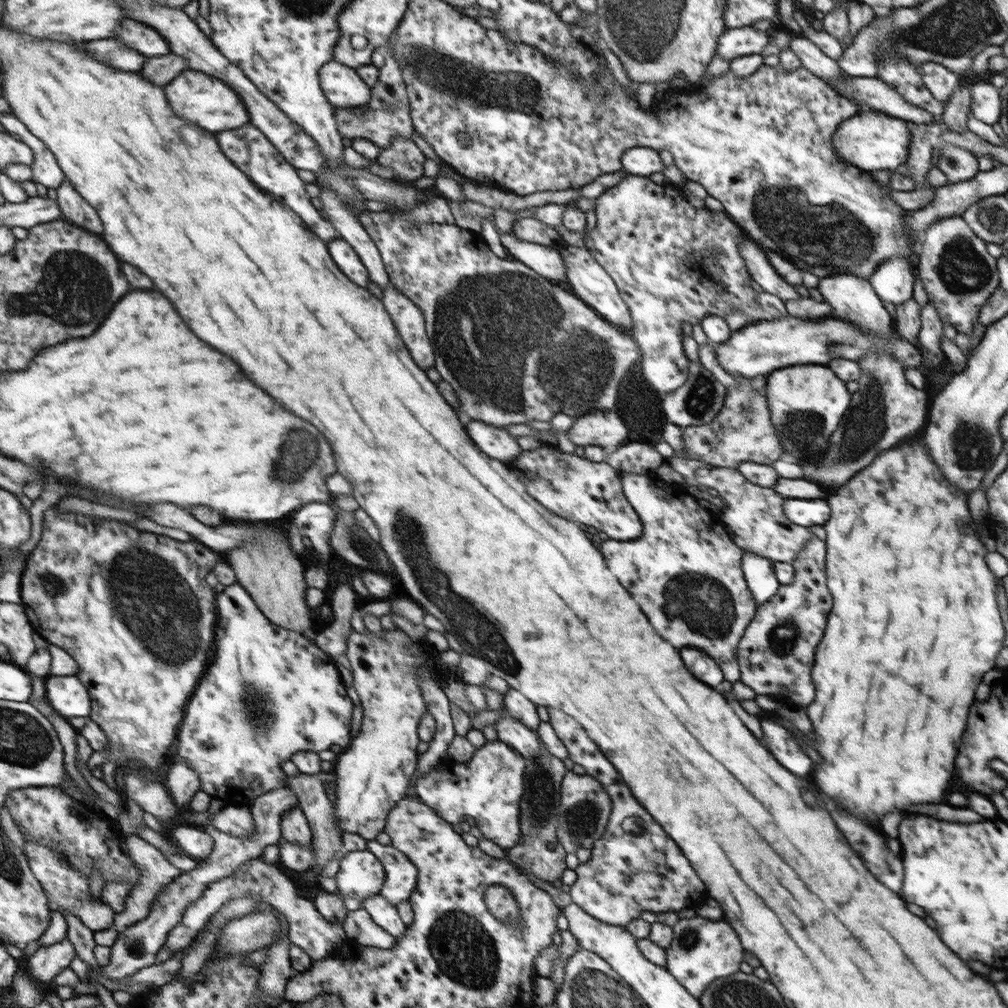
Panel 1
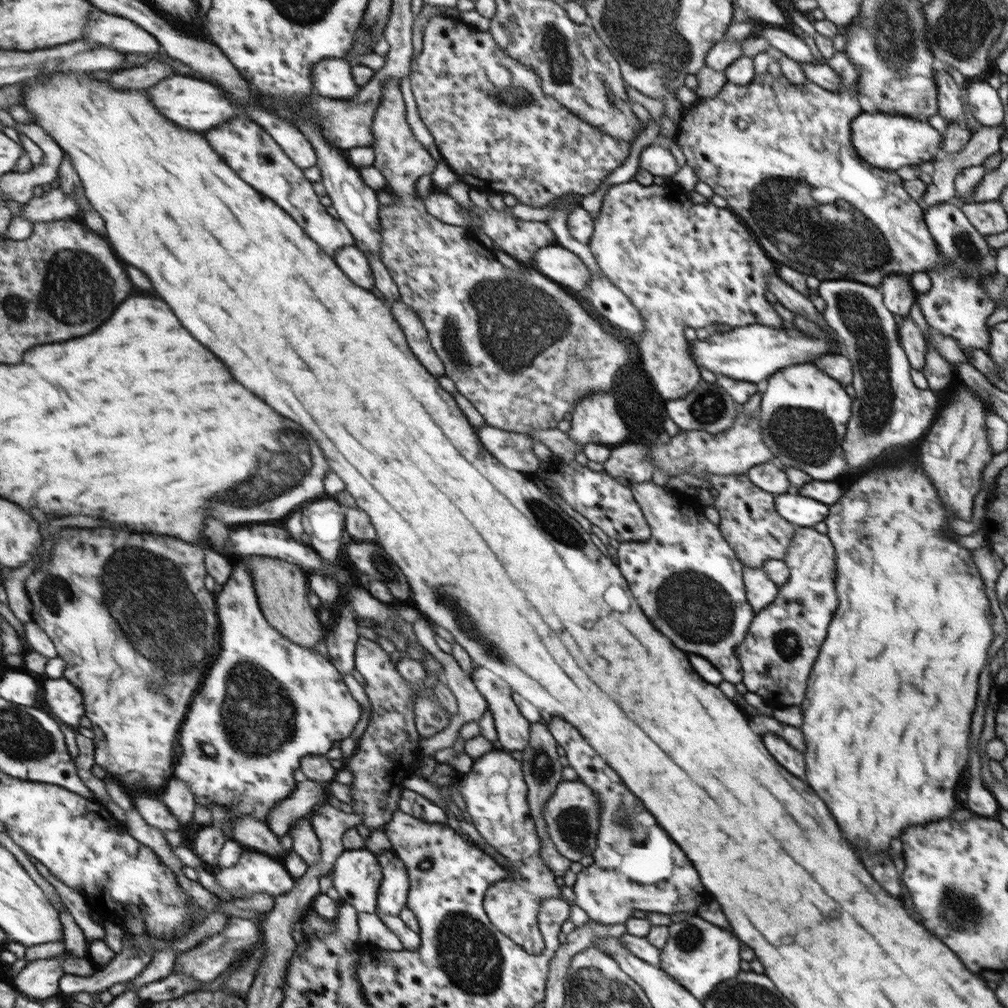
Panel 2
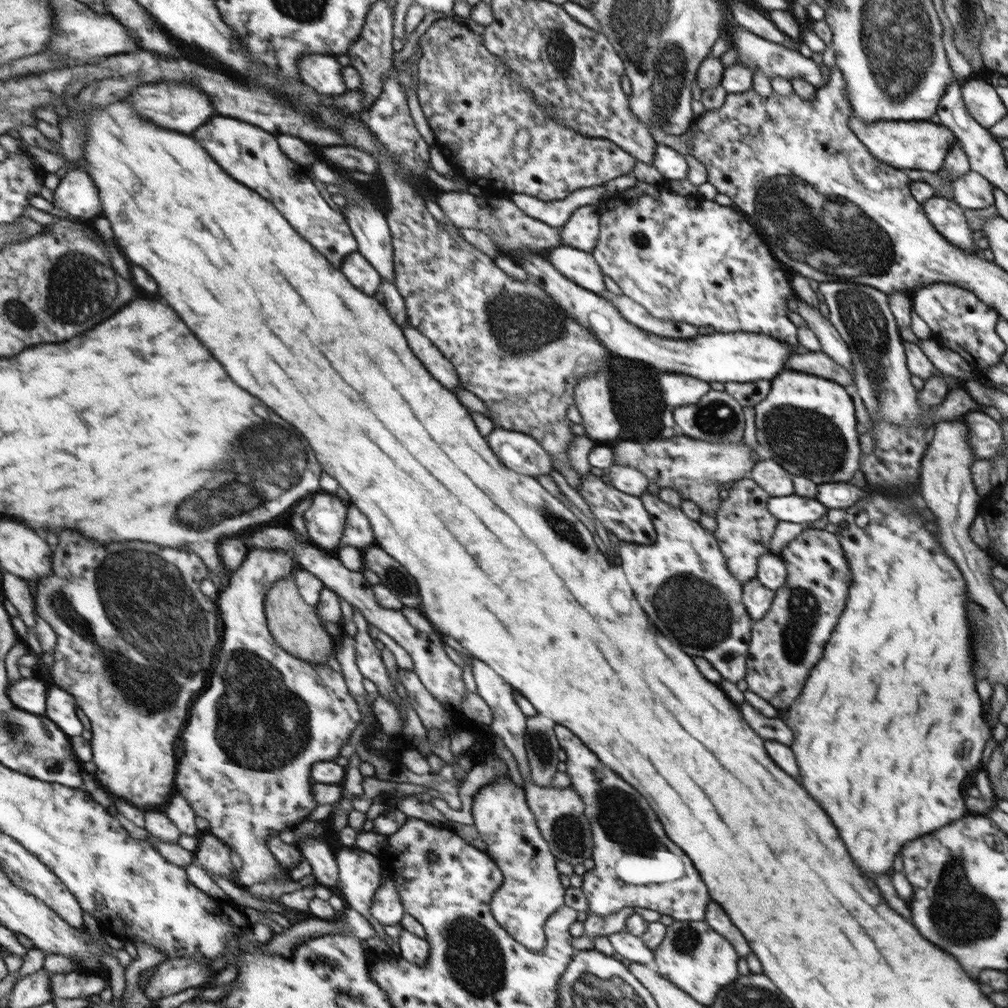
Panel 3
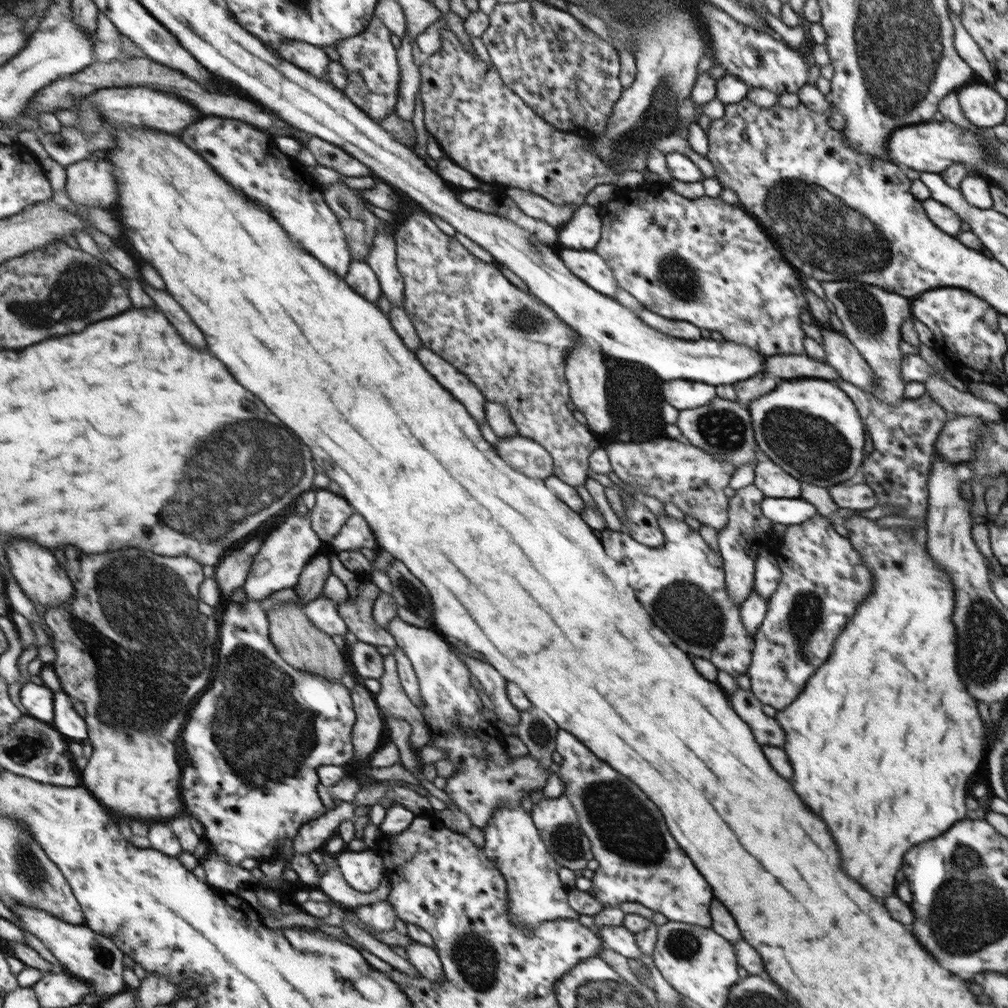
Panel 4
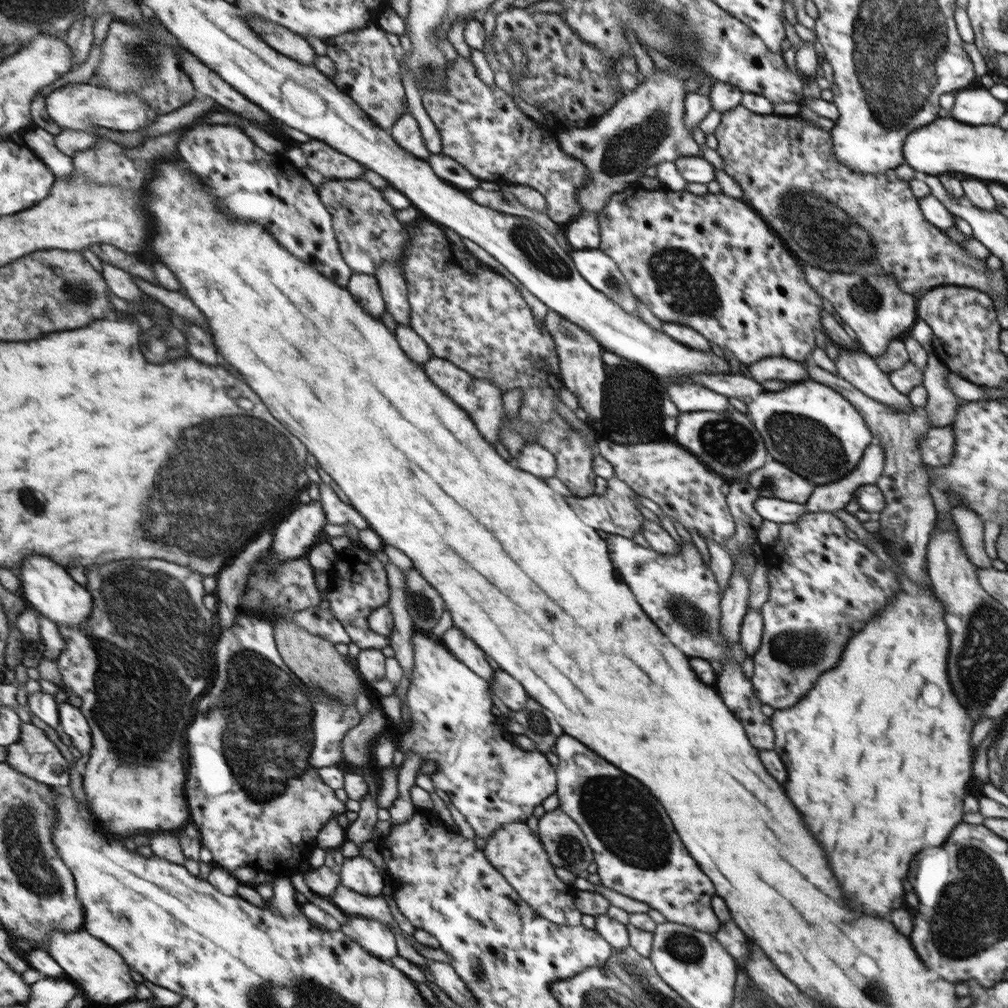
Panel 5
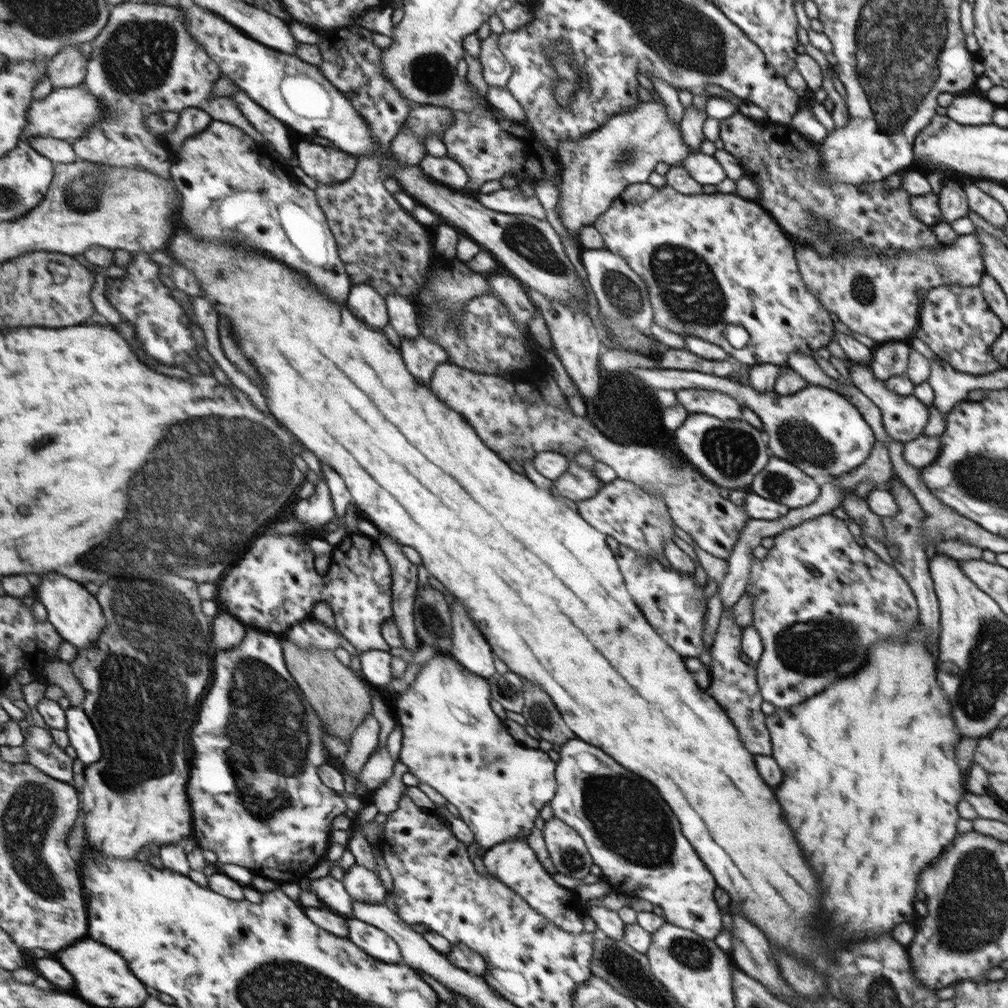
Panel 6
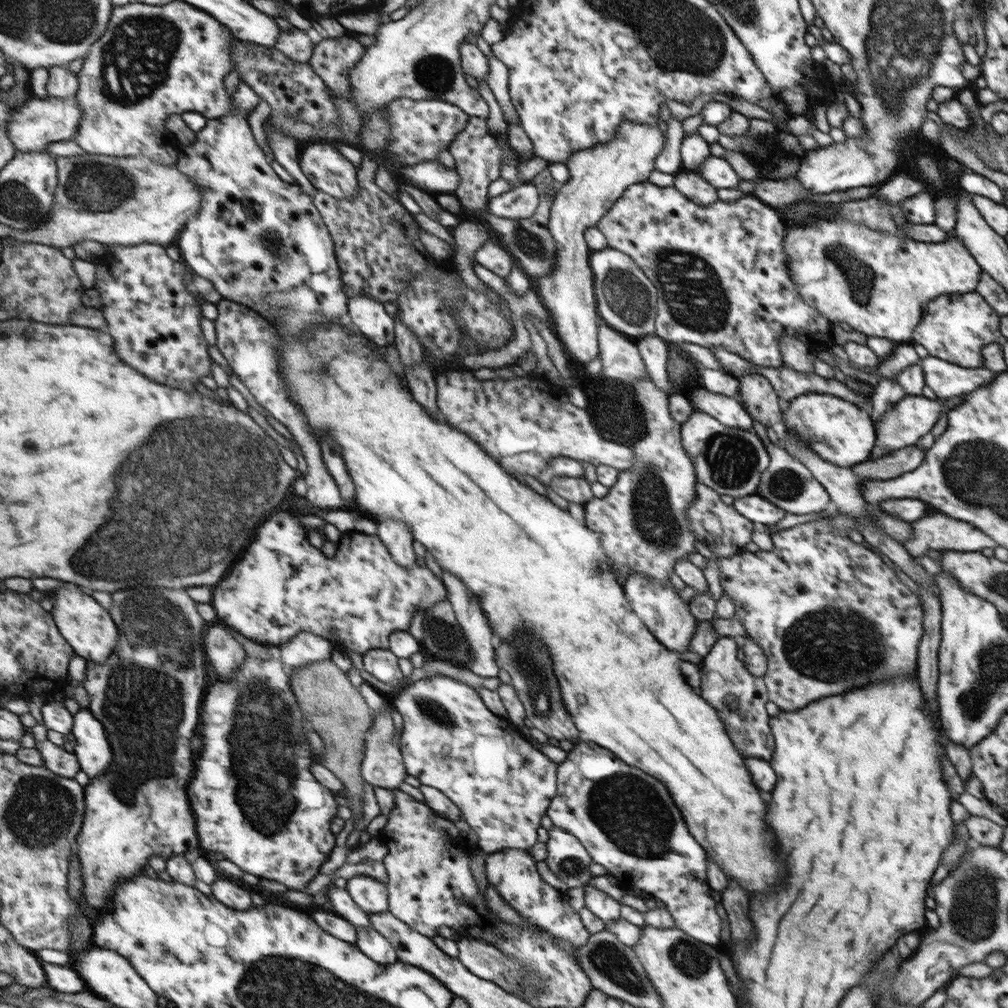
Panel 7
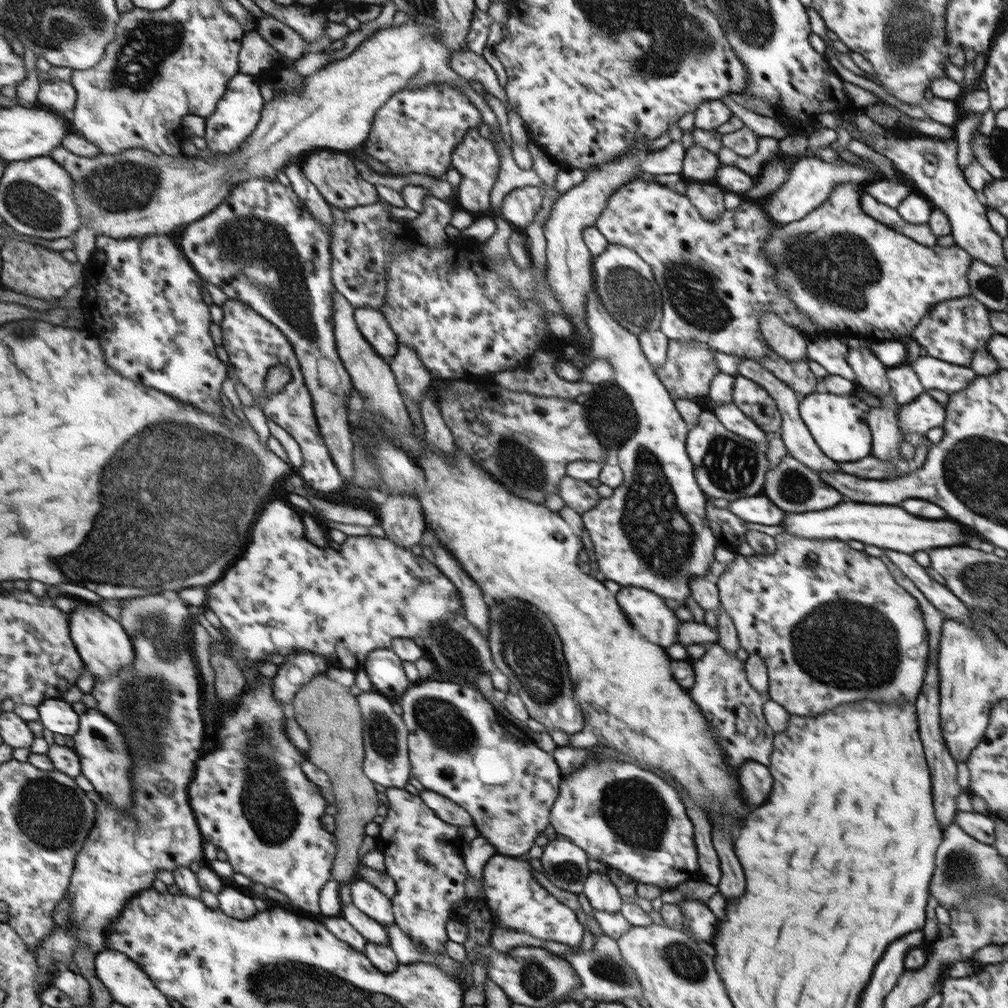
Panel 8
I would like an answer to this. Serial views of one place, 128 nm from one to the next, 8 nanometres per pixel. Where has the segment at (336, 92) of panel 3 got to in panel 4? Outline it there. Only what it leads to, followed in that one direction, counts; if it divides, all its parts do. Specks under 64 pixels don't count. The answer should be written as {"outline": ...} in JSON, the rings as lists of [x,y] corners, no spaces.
{"outline":[[[289,41],[284,43],[280,52],[285,59],[295,63],[309,74],[320,78],[320,80],[331,82],[330,74],[333,61],[322,47],[303,41]]]}

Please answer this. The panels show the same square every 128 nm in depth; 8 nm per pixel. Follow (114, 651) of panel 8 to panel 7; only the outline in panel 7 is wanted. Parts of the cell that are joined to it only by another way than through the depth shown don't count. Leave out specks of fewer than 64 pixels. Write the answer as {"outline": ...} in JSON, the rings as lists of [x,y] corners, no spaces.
{"outline":[[[68,583],[68,586],[60,587],[52,593],[52,598],[56,604],[52,612],[57,626],[75,647],[77,654],[90,661],[106,663],[120,641],[120,628],[112,618],[111,609],[104,608],[94,596],[86,594],[79,583]]]}

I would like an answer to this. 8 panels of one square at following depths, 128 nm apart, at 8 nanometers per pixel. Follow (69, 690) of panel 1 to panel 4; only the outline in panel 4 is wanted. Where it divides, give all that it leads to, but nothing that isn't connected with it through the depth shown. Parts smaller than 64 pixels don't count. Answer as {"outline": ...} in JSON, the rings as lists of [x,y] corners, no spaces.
{"outline":[[[62,690],[56,693],[56,722],[54,726],[65,734],[69,740],[83,742],[86,738],[91,738],[91,730],[87,718],[78,714],[74,704],[72,704],[72,695]]]}

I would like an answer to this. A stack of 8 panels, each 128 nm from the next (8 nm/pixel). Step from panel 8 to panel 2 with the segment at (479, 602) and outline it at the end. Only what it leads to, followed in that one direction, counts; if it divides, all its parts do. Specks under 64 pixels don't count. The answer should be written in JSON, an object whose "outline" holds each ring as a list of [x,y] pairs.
{"outline":[[[486,667],[473,671],[471,679],[492,713],[500,747],[519,756],[530,745],[531,725],[516,706],[511,687]]]}

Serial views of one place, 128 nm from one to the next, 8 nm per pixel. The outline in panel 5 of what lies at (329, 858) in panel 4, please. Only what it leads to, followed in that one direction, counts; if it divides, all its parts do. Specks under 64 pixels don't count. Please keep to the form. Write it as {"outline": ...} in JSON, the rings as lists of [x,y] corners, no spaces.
{"outline":[[[342,882],[340,887],[336,889],[332,900],[351,916],[372,917],[386,923],[390,930],[393,928],[393,918],[388,903],[380,895],[368,896],[360,894]]]}

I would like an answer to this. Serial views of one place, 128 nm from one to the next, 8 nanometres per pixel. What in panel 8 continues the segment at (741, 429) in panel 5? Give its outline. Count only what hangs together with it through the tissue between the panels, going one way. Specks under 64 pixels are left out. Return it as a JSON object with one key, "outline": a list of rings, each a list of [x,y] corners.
{"outline":[[[702,410],[698,423],[694,427],[689,427],[687,453],[694,463],[699,486],[710,498],[734,501],[754,497],[762,490],[764,476],[768,470],[766,454],[754,444],[754,441],[728,430],[712,410]]]}

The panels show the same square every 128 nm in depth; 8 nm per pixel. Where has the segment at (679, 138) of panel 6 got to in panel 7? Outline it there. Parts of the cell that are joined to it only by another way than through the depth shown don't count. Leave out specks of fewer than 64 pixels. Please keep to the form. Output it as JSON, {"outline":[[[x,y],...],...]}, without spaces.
{"outline":[[[622,121],[620,128],[616,129],[615,138],[611,142],[596,144],[588,150],[578,150],[568,157],[565,162],[570,177],[566,183],[562,183],[557,190],[556,196],[551,204],[550,222],[548,229],[551,230],[552,237],[556,241],[556,266],[552,272],[548,270],[546,277],[536,281],[538,293],[542,304],[548,310],[554,334],[564,344],[563,350],[568,354],[568,360],[576,365],[588,364],[598,356],[598,338],[596,338],[596,328],[598,328],[598,314],[596,314],[596,302],[594,302],[594,290],[592,290],[592,268],[588,266],[588,247],[584,242],[586,229],[596,227],[599,221],[606,216],[616,201],[623,196],[631,185],[638,182],[648,181],[648,176],[654,170],[654,160],[662,152],[666,145],[667,136],[662,134],[658,125],[648,125],[648,123],[634,123],[634,121]]]}

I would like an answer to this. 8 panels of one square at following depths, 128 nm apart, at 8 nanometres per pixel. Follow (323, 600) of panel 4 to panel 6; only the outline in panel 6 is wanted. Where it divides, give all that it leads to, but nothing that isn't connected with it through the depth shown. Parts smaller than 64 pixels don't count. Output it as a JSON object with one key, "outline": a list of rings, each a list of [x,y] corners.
{"outline":[[[308,618],[293,626],[288,632],[288,637],[292,637],[296,643],[302,647],[320,647],[320,649],[336,650],[336,648],[347,649],[351,655],[357,654],[356,646],[339,630],[330,628],[328,624],[320,620]]]}

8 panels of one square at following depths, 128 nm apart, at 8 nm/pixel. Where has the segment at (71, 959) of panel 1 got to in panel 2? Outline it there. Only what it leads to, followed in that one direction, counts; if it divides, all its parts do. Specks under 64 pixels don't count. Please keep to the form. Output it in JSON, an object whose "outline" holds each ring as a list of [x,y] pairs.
{"outline":[[[64,954],[55,958],[36,960],[18,974],[13,984],[18,990],[35,1001],[46,1002],[56,995],[61,995],[61,982],[66,975]]]}

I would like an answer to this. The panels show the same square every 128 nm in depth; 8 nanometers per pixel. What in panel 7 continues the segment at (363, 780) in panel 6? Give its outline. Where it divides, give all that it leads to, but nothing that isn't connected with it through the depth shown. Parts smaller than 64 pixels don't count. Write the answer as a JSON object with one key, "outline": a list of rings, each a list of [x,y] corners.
{"outline":[[[378,712],[368,732],[367,753],[364,754],[363,774],[373,787],[394,790],[407,776],[400,742],[394,740],[394,720],[390,712]]]}

